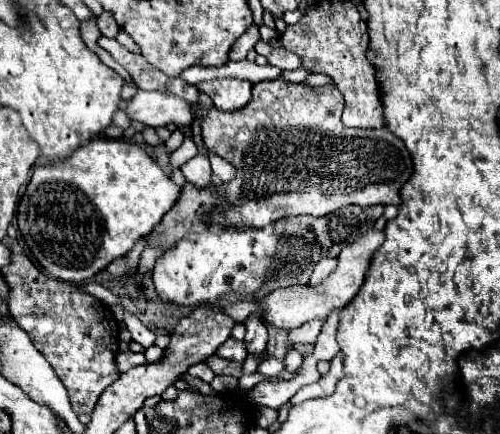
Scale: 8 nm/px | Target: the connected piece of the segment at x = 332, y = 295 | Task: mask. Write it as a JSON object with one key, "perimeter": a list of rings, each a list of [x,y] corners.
{"perimeter":[[[369,230],[365,236],[361,236],[357,242],[353,242],[351,246],[345,246],[337,258],[337,268],[333,274],[329,274],[321,284],[317,286],[289,286],[289,288],[277,288],[273,292],[269,292],[263,302],[257,300],[239,300],[239,304],[227,304],[223,306],[223,312],[229,314],[237,324],[245,324],[245,320],[249,316],[259,316],[265,324],[275,326],[275,328],[283,328],[283,330],[293,330],[299,328],[305,322],[311,322],[315,318],[325,320],[329,316],[331,310],[335,308],[343,308],[345,304],[349,304],[349,300],[355,298],[355,294],[359,292],[363,280],[365,280],[365,272],[369,268],[369,260],[373,256],[373,252],[381,246],[383,242],[383,232],[377,230]]]}

